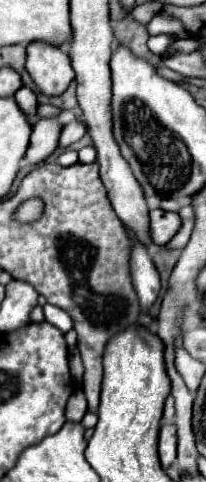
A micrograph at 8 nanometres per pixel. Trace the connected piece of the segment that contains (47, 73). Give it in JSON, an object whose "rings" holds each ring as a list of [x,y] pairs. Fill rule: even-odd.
{"rings":[[[28,43],[26,69],[44,95],[60,95],[74,79],[68,53],[48,43]]]}

